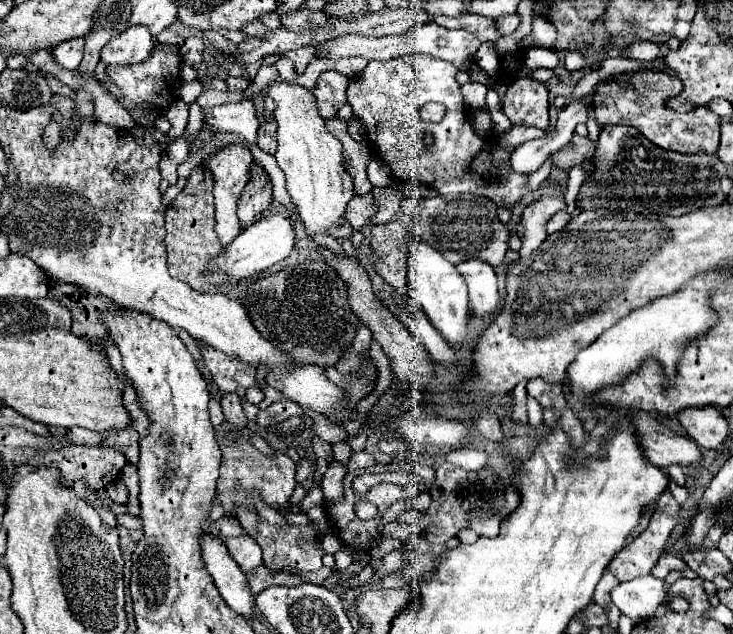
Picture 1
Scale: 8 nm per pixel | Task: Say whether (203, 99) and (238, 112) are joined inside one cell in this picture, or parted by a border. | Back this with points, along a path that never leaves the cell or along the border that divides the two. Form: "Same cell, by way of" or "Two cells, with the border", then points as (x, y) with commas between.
Two cells, with the border (203, 109), (213, 108), (219, 105), (233, 104), (242, 100)

